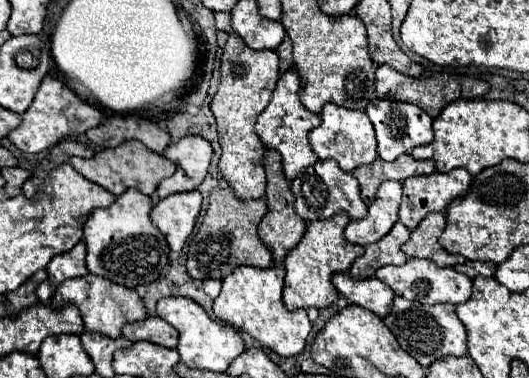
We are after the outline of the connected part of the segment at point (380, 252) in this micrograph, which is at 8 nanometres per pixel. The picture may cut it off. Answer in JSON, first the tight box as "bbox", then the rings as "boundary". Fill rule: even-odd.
{"bbox":[349,222,411,280],"boundary":[[[397,222],[385,238],[381,238],[379,242],[375,242],[371,246],[365,246],[365,254],[359,256],[351,264],[351,270],[349,270],[351,278],[355,278],[355,280],[371,278],[371,276],[375,276],[375,272],[381,266],[405,264],[407,256],[401,252],[401,244],[409,240],[409,234],[411,234],[411,230],[407,230],[407,226]]]}

